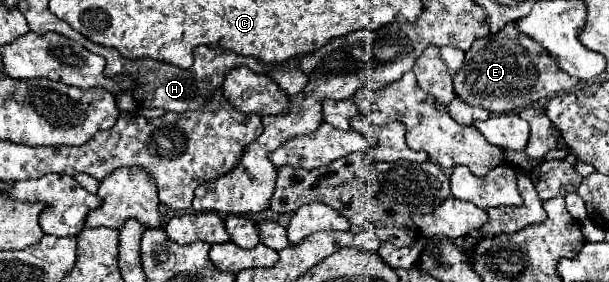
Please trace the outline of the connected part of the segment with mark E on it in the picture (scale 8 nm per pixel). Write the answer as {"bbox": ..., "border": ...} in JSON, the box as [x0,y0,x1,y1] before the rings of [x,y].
{"bbox":[453,23,579,113],"border":[[[507,23],[495,35],[473,43],[473,47],[465,53],[463,67],[455,73],[453,85],[455,93],[471,105],[479,105],[489,113],[513,113],[539,99],[569,93],[579,85],[579,79],[567,75],[567,71],[563,71],[535,39],[529,39],[525,33],[517,31],[515,23]]]}

